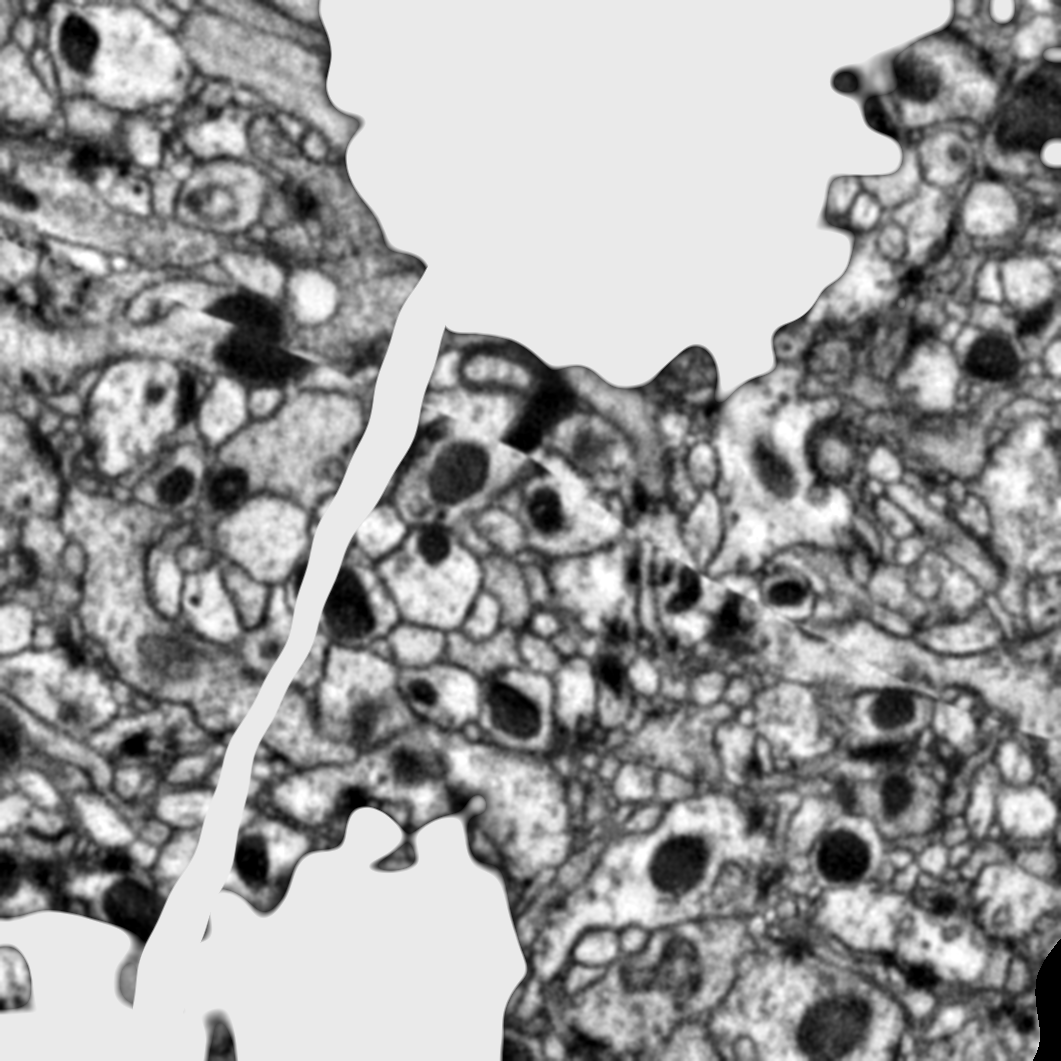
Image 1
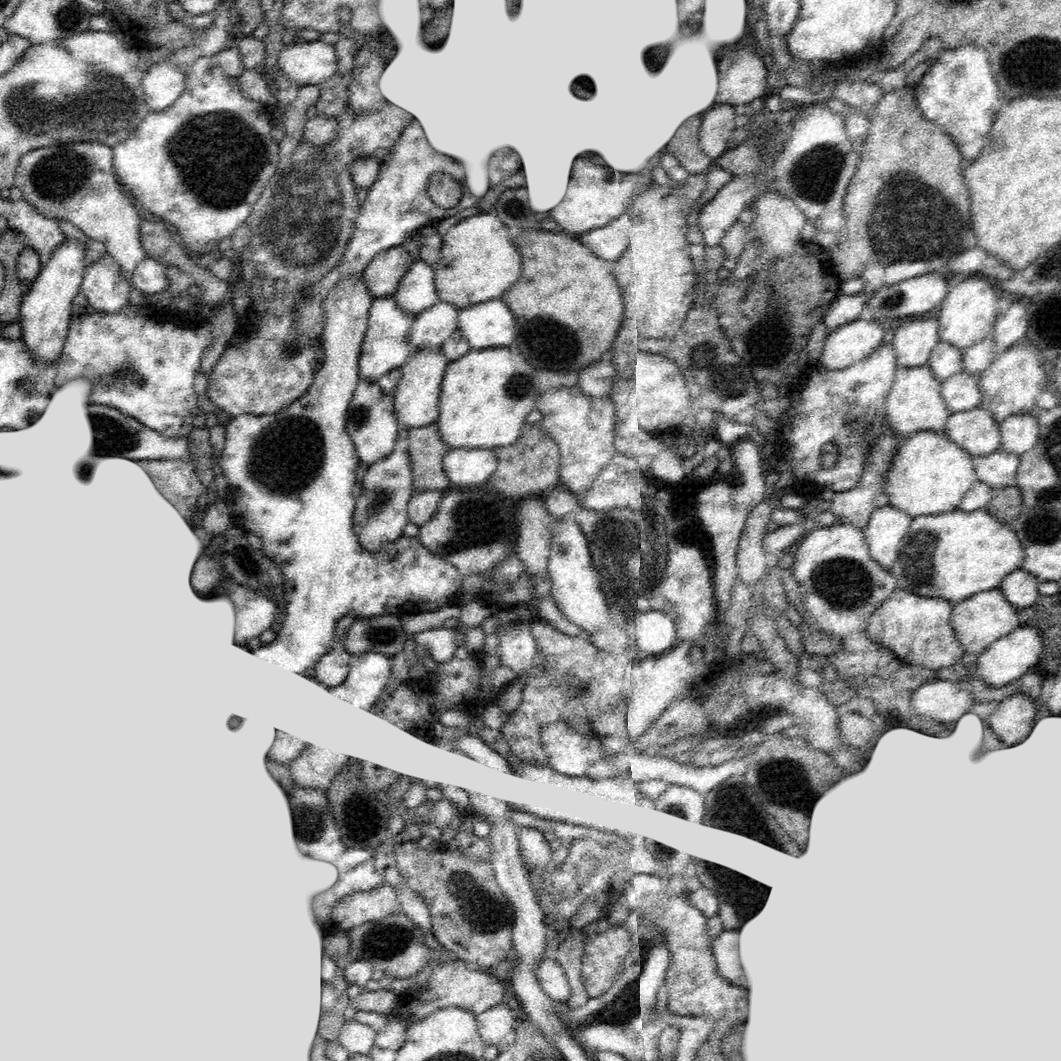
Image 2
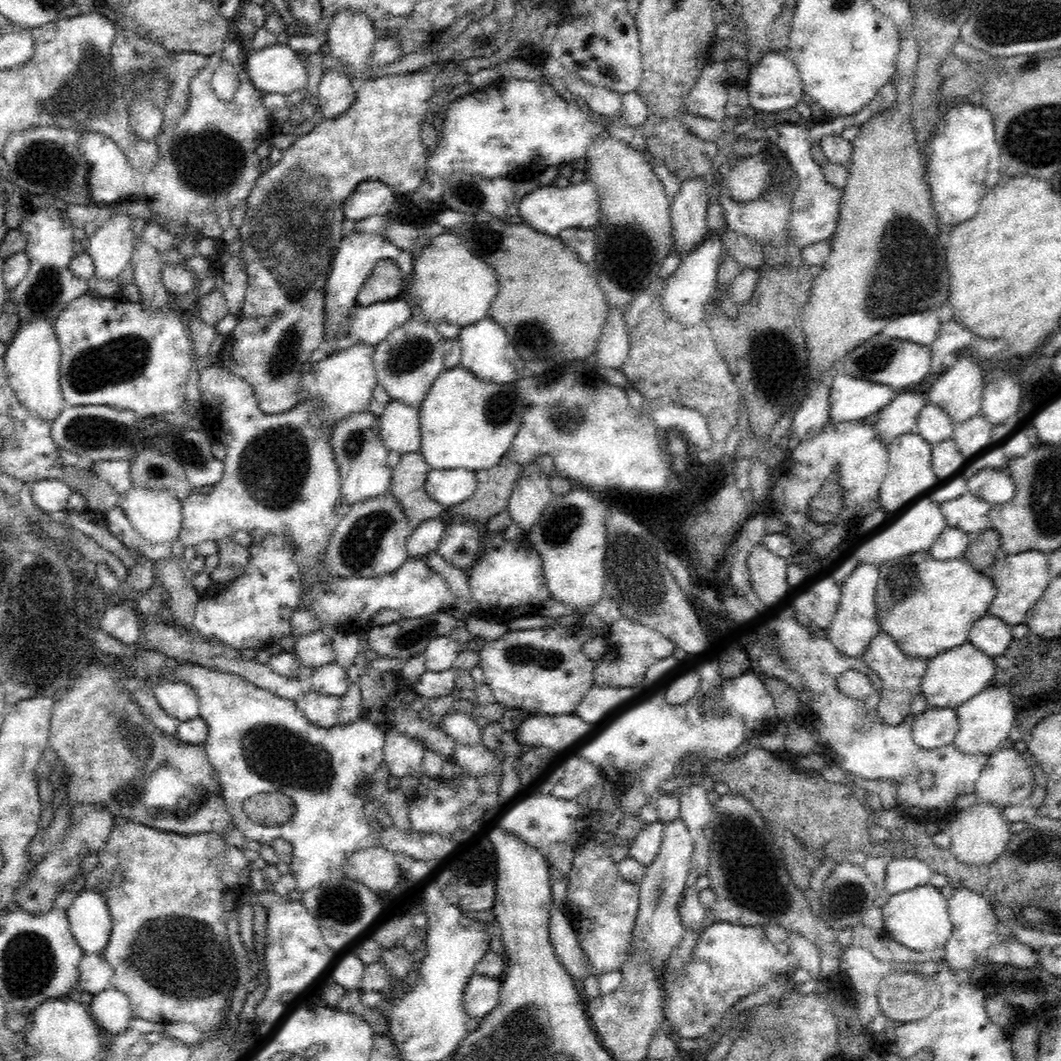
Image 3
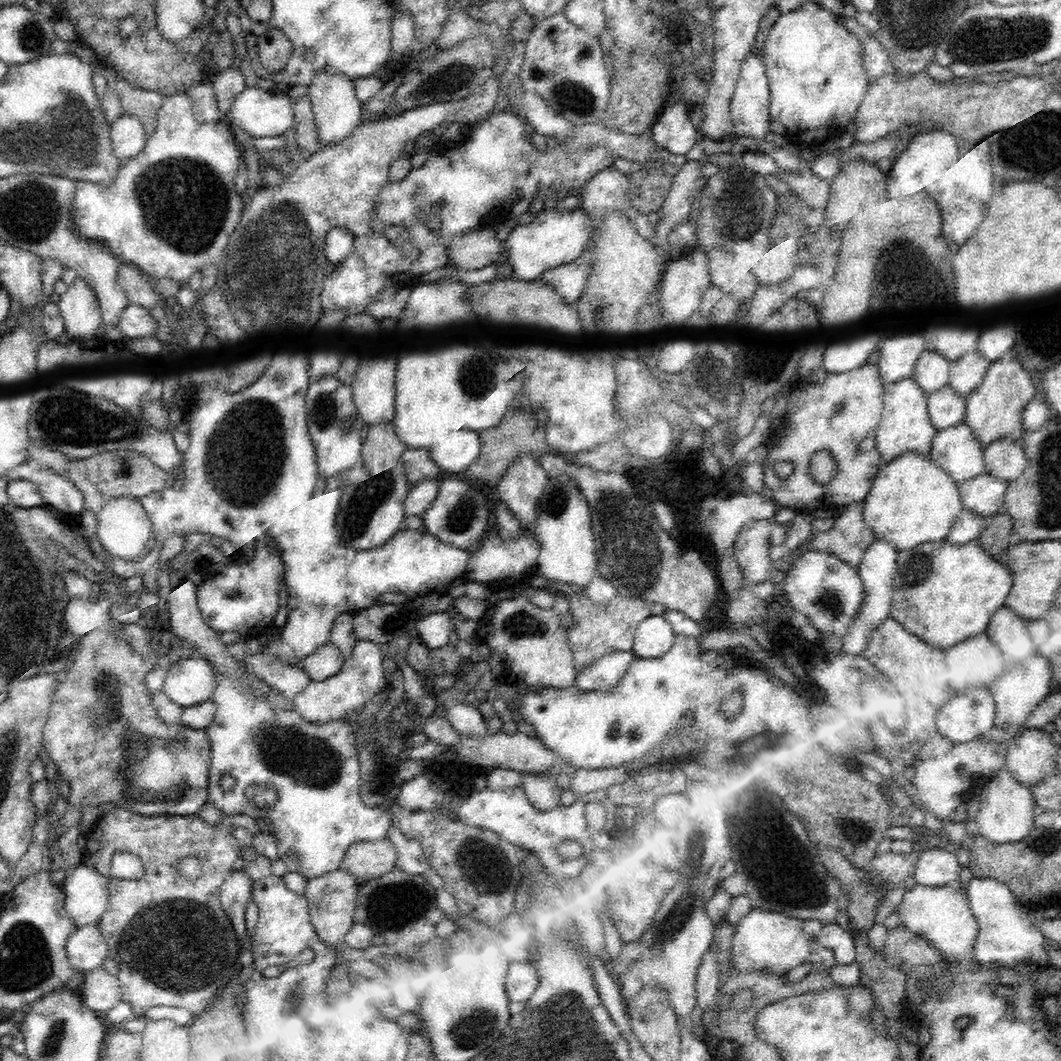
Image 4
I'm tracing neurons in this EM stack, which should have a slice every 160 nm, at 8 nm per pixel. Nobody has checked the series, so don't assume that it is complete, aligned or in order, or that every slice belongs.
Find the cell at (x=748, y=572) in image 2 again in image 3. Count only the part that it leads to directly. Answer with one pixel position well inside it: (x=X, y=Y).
(x=768, y=573)

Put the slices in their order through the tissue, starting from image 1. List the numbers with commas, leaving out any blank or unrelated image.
1, 3, 4, 2

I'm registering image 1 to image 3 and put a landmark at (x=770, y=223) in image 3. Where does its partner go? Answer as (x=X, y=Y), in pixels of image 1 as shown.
(x=276, y=189)

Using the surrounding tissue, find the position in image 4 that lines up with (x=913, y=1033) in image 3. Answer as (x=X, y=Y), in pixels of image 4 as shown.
(x=942, y=1020)

